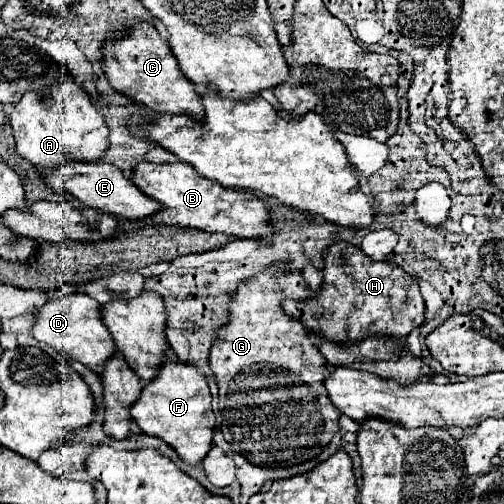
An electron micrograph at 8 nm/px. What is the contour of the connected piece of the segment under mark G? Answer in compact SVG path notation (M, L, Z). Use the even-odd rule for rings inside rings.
M272 269L256 275L254 279L240 285L238 293L232 297L230 303L230 323L222 327L220 339L212 345L210 351L210 367L218 389L224 387L226 379L236 377L238 371L246 371L254 365L274 365L286 367L286 371L300 371L306 367L318 367L326 375L326 359L314 351L314 343L310 343L310 335L306 329L290 319L284 309L284 299L312 299L314 291L304 283L300 273L292 275L276 275Z

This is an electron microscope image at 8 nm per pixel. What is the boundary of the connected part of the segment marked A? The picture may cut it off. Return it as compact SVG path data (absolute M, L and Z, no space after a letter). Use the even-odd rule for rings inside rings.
M66 77L62 83L52 87L52 97L54 97L52 103L44 103L40 95L28 93L12 109L10 125L12 125L14 139L16 139L16 153L38 169L56 169L56 167L62 167L62 165L72 163L72 161L100 161L104 157L106 149L110 147L108 125L106 125L104 117L92 105L88 93L84 89L80 89L72 77Z

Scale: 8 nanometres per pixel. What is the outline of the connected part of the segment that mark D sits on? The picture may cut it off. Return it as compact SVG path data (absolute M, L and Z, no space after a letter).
M72 293L62 299L50 299L36 313L36 325L32 329L32 335L38 341L52 345L54 349L68 353L72 359L80 361L88 369L100 373L106 359L110 359L110 355L116 353L114 339L108 333L108 327L102 323L100 311L102 311L102 305L86 293Z

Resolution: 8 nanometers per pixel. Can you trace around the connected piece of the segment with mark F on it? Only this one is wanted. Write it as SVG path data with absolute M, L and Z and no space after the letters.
M168 349L166 353L166 361L158 371L158 377L154 381L150 381L144 389L140 399L130 407L130 413L134 417L134 421L138 423L138 427L142 429L142 433L158 437L162 441L166 441L170 447L174 447L174 451L178 451L178 457L188 463L188 465L198 465L204 461L204 457L208 455L210 447L212 447L212 435L214 435L214 413L212 413L212 395L208 391L206 379L204 375L198 373L198 369L190 363L180 363L174 361L172 357L172 349Z

